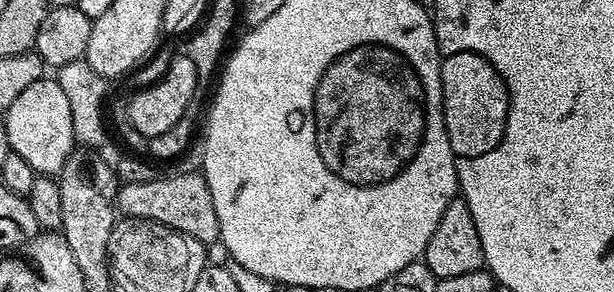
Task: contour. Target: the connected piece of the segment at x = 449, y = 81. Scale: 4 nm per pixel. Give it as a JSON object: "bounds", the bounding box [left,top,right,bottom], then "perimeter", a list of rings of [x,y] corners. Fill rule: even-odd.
{"bounds":[440,50,509,159],"perimeter":[[[467,50],[447,55],[440,79],[447,139],[457,159],[474,159],[492,151],[504,135],[509,110],[508,89],[499,72],[481,54]]]}

